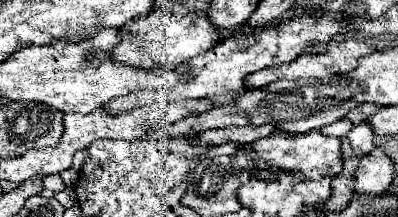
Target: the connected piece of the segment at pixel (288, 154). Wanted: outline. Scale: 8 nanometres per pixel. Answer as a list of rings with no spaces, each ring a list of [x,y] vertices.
[[[311,130],[307,134],[287,134],[287,132],[273,132],[267,138],[261,138],[251,144],[253,152],[267,160],[269,168],[275,170],[297,170],[309,178],[323,178],[323,176],[337,176],[343,168],[341,156],[341,142],[335,136],[325,136],[321,130]]]

